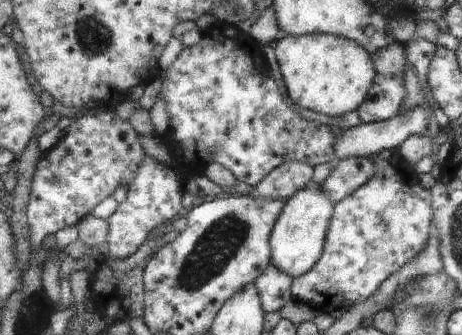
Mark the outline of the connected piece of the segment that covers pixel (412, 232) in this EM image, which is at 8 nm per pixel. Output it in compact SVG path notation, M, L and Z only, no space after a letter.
M395 149L383 150L368 158L377 168L376 176L355 193L336 202L323 256L308 273L291 280L292 300L303 302L313 310L328 314L361 305L368 301L392 274L403 269L428 246L433 214L432 191L419 184L415 168L407 164L407 161L401 162L397 153Z

